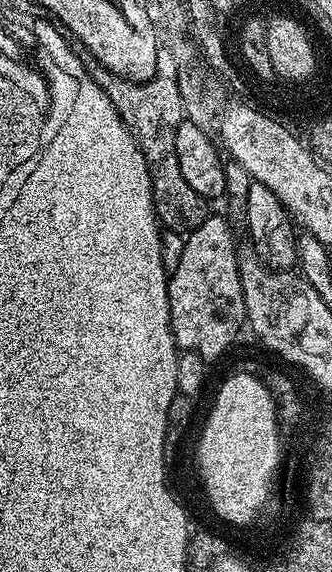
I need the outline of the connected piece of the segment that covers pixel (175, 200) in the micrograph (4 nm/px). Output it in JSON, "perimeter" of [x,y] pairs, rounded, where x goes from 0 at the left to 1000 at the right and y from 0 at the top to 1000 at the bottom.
{"perimeter":[[[280,112],[271,126],[283,145],[319,159],[331,180],[355,194],[373,217],[398,227],[410,252],[434,262],[446,287],[443,308],[458,309],[452,343],[467,351],[473,381],[497,402],[575,404],[611,390],[620,351],[587,337],[581,327],[548,309],[527,269],[527,229],[557,206],[548,166],[527,133],[473,131],[452,142],[395,142],[334,128],[313,114]]]}

